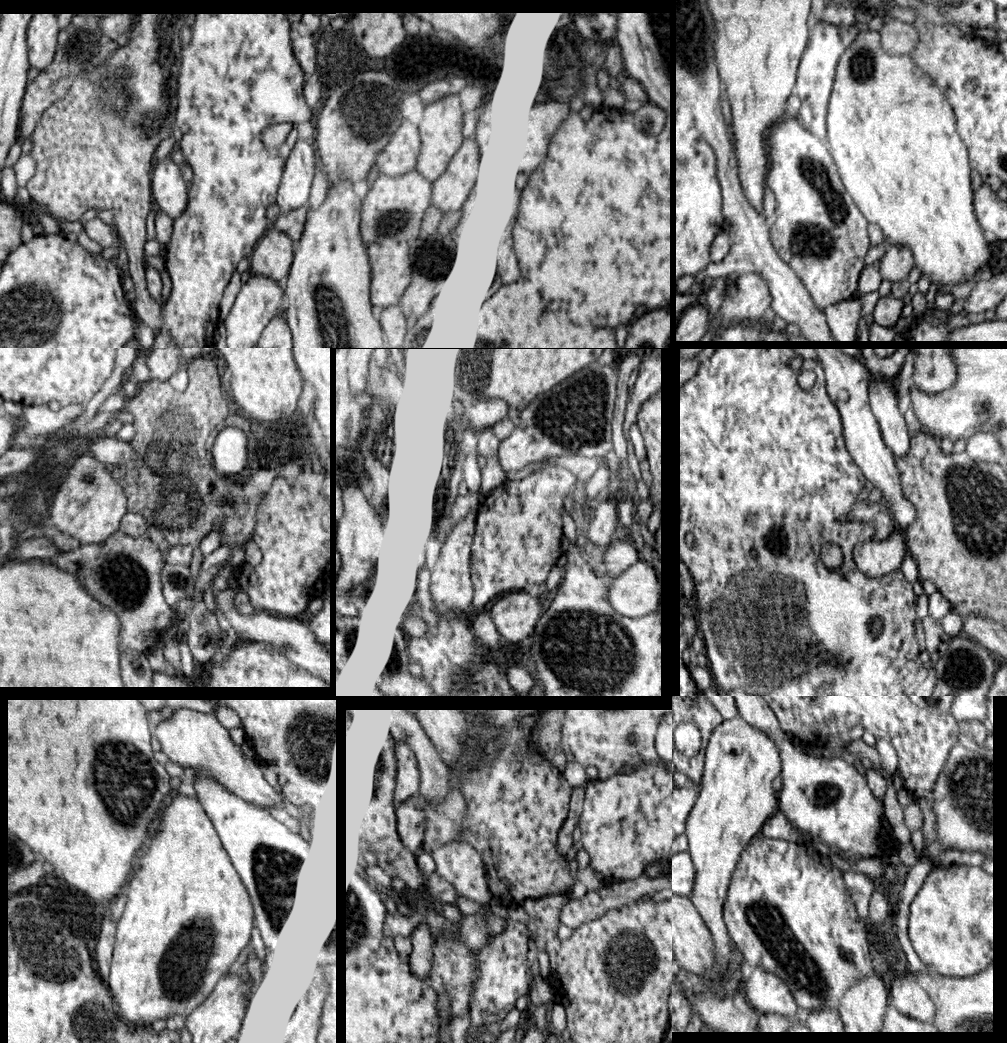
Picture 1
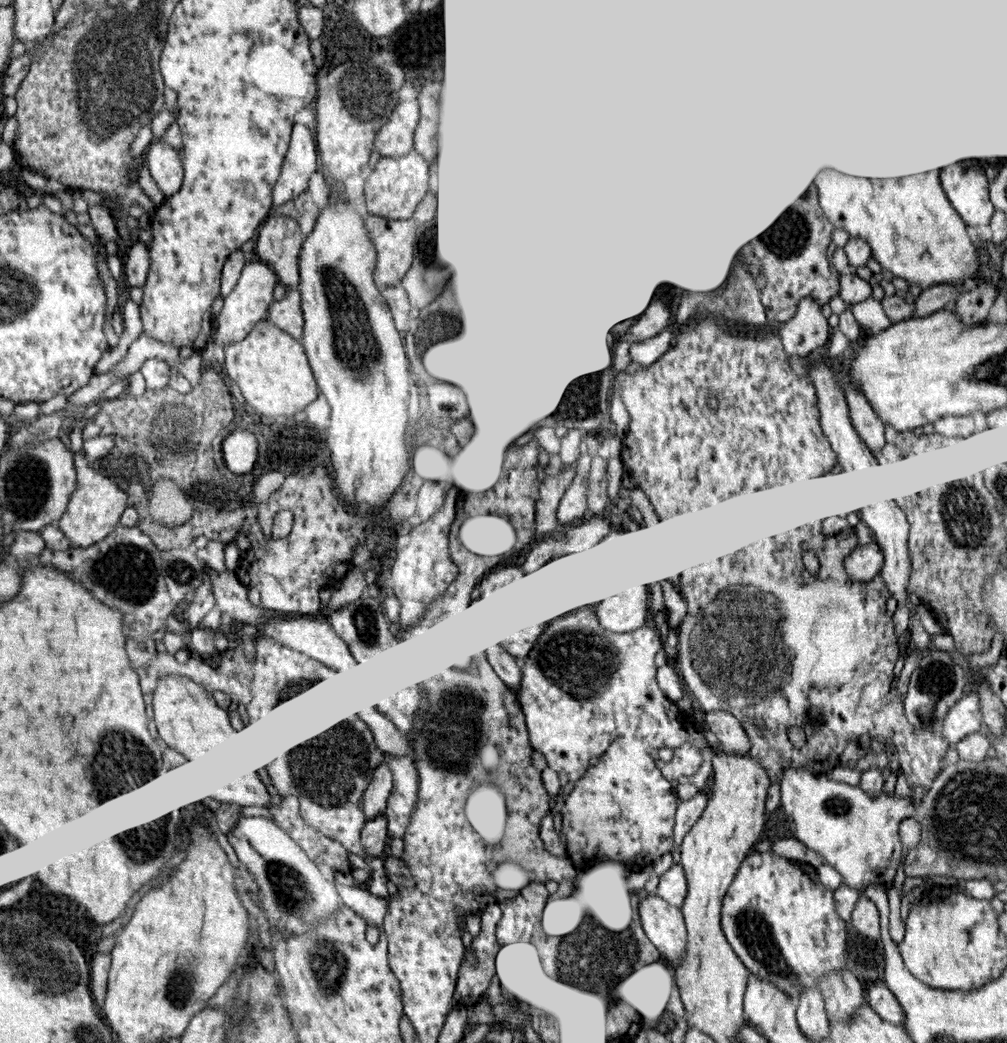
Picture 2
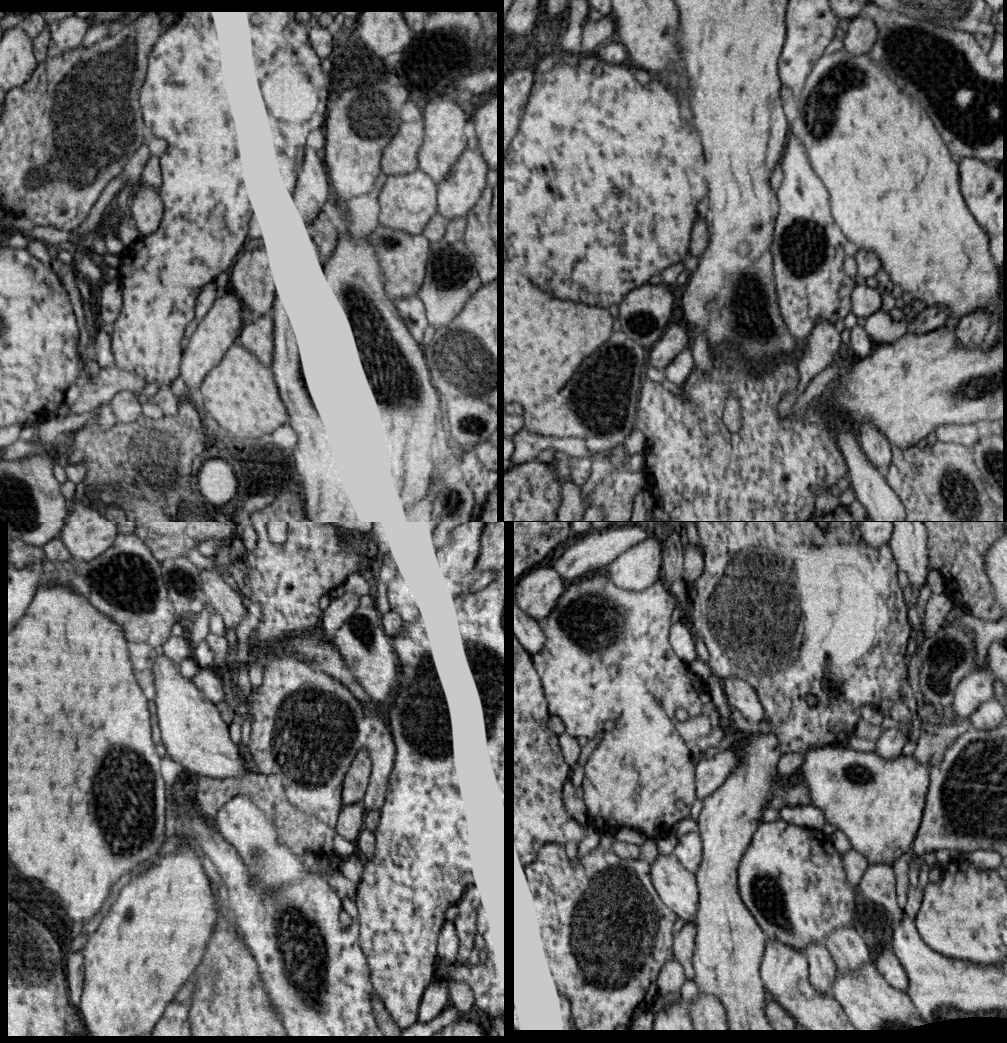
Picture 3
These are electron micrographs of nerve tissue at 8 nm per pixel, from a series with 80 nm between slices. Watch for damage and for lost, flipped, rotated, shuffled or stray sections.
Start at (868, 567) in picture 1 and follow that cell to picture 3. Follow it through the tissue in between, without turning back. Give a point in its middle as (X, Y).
(877, 527)

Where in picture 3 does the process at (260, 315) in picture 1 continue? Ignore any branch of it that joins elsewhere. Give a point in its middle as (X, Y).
(215, 336)

